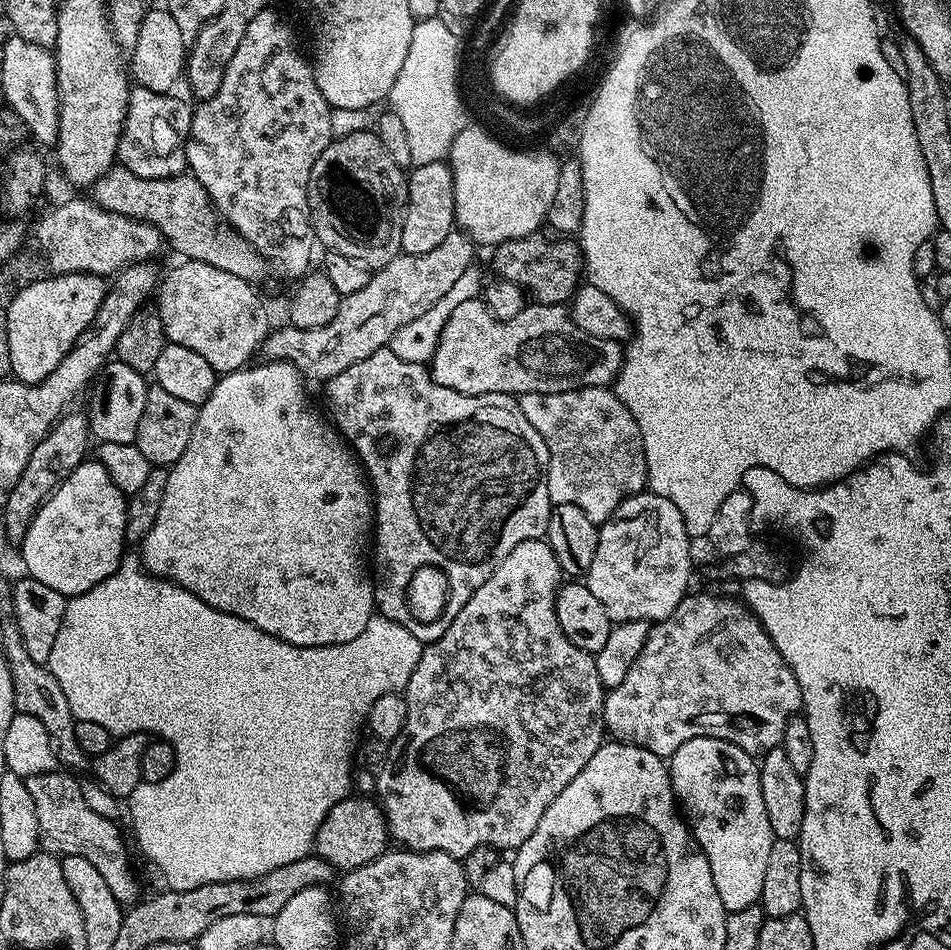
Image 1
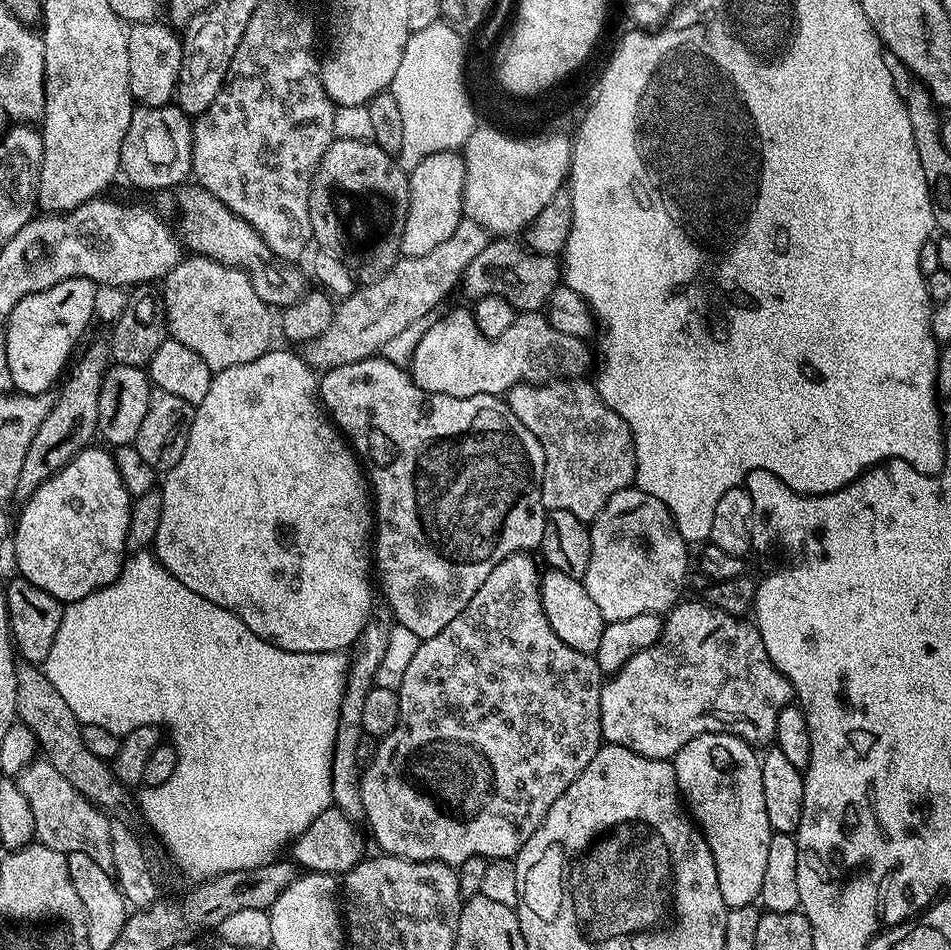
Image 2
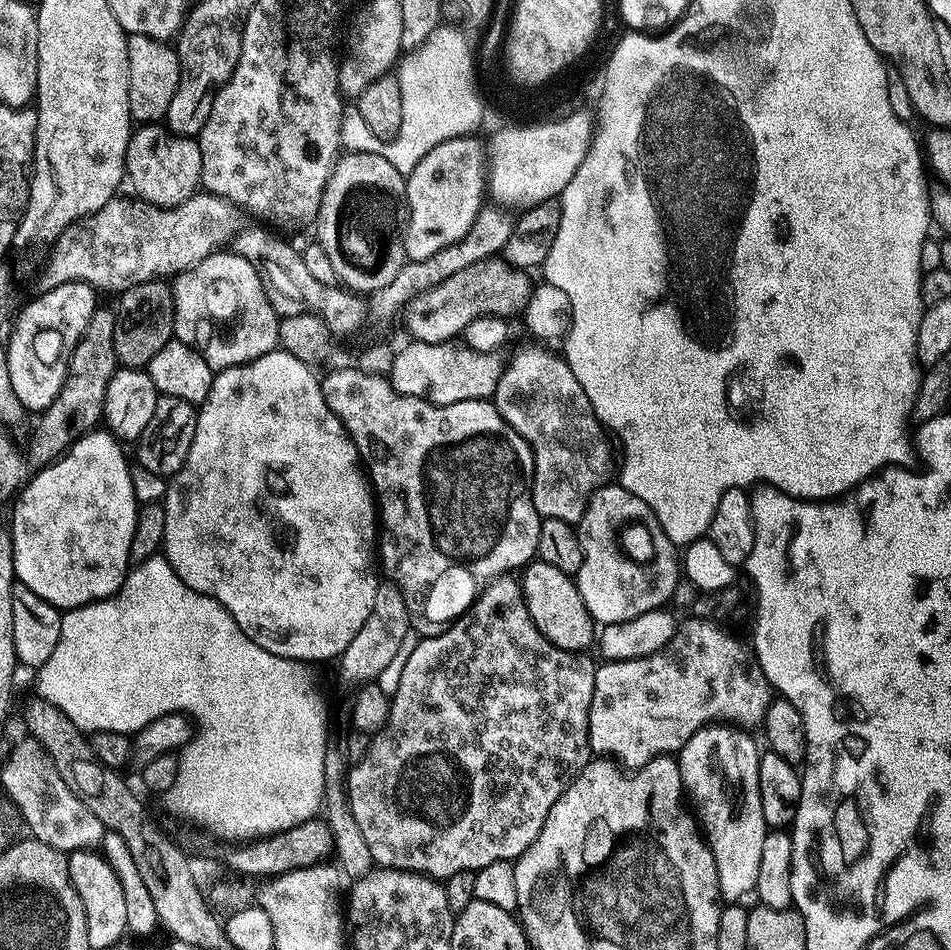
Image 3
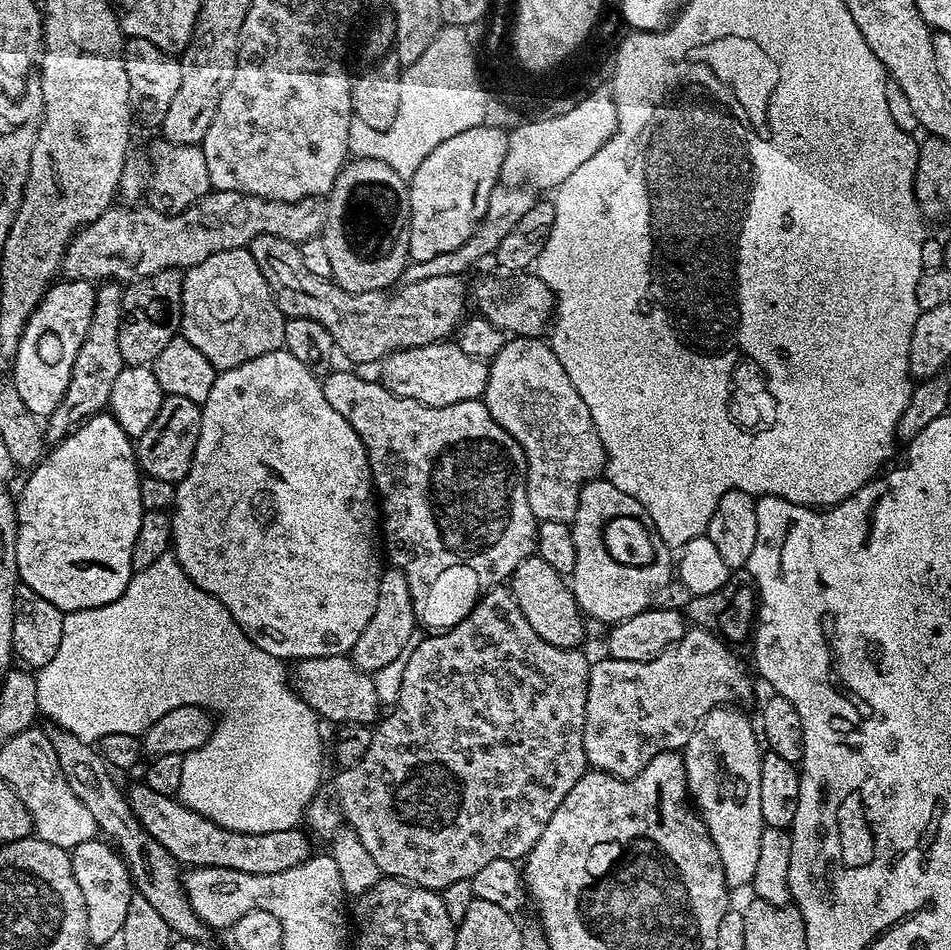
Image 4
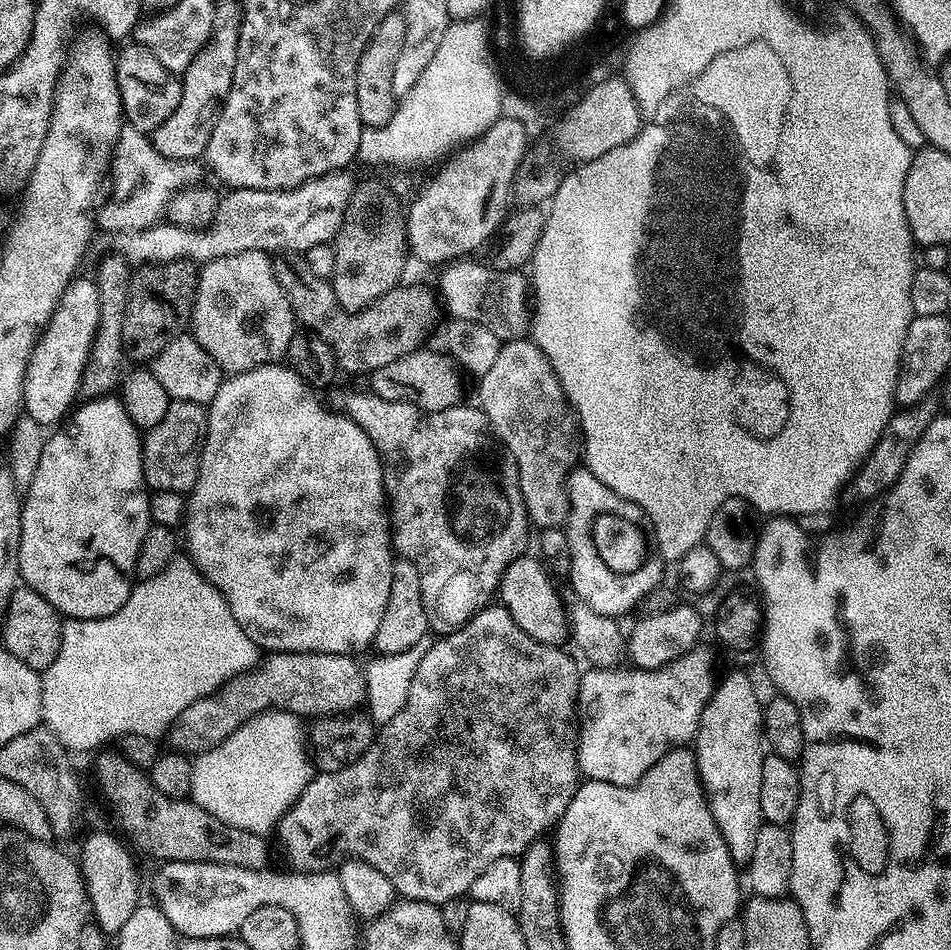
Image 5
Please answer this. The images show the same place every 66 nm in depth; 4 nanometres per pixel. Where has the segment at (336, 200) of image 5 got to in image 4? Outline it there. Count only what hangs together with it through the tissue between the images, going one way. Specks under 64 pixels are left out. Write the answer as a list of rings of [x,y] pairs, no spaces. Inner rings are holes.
[[[215,190],[209,191],[207,196],[203,196],[197,204],[192,204],[189,208],[177,211],[175,214],[169,214],[167,211],[161,210],[159,207],[153,208],[136,208],[140,206],[124,206],[128,208],[119,208],[113,206],[104,211],[98,218],[94,218],[94,222],[84,225],[75,236],[72,237],[68,248],[64,251],[64,261],[60,263],[60,272],[69,280],[86,280],[89,282],[131,282],[140,280],[143,276],[150,274],[158,274],[167,268],[175,268],[177,270],[187,270],[192,268],[198,262],[202,262],[206,258],[210,258],[210,254],[218,254],[226,250],[234,250],[235,248],[248,248],[254,238],[258,238],[262,234],[274,235],[278,238],[286,238],[293,242],[303,242],[316,237],[319,237],[324,230],[324,222],[326,219],[326,208],[320,202],[308,202],[303,206],[295,204],[275,204],[273,200],[263,200],[257,196],[243,196],[240,192],[217,192]]]

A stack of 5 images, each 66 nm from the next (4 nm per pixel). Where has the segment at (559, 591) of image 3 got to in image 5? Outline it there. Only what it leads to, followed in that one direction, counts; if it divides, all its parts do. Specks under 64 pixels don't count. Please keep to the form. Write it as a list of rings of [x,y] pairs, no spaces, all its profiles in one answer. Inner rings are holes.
[[[525,554],[519,556],[504,571],[504,577],[500,579],[498,589],[499,603],[534,638],[539,644],[563,645],[569,639],[570,627],[568,624],[568,613],[564,606],[561,593],[556,593],[556,588],[552,585],[553,577],[549,569],[535,555]]]

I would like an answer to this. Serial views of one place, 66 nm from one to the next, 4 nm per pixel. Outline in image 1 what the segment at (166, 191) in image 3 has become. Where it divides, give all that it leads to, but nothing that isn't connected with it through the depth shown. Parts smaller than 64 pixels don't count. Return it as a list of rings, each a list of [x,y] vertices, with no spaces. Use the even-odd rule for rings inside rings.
[[[136,86],[129,91],[128,94],[128,105],[124,110],[124,125],[120,131],[120,145],[116,147],[116,155],[118,157],[119,163],[126,170],[130,170],[134,174],[138,174],[140,178],[164,178],[170,176],[179,176],[188,167],[188,159],[186,158],[186,146],[188,145],[188,131],[192,125],[192,114],[193,109],[191,107],[187,108],[180,100],[175,100],[175,95],[169,94],[167,92],[155,92],[154,90],[146,90],[145,88]]]

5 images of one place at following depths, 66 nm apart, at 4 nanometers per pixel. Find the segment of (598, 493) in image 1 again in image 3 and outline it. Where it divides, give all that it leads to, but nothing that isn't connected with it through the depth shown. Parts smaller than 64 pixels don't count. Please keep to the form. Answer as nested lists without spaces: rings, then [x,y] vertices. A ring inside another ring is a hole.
[[[536,346],[524,352],[512,365],[501,371],[494,403],[502,418],[532,448],[534,474],[532,501],[543,519],[562,518],[562,522],[579,525],[588,500],[614,476],[610,433],[594,414],[586,390],[578,386],[574,370],[563,355]]]

